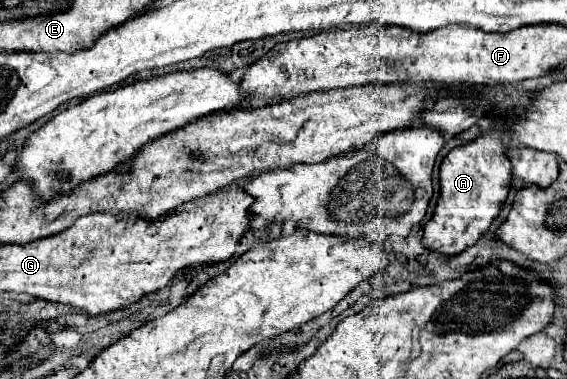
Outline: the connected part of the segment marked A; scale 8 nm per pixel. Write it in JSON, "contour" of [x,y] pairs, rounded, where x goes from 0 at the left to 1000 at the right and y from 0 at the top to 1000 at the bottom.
{"contour":[[[868,325],[868,340],[857,346],[847,367],[797,393],[780,425],[776,525],[762,578],[748,599],[744,625],[744,646],[755,662],[776,668],[783,678],[811,673],[861,609],[868,578],[882,562],[903,467],[903,441],[889,409],[882,351],[882,335]]]}

